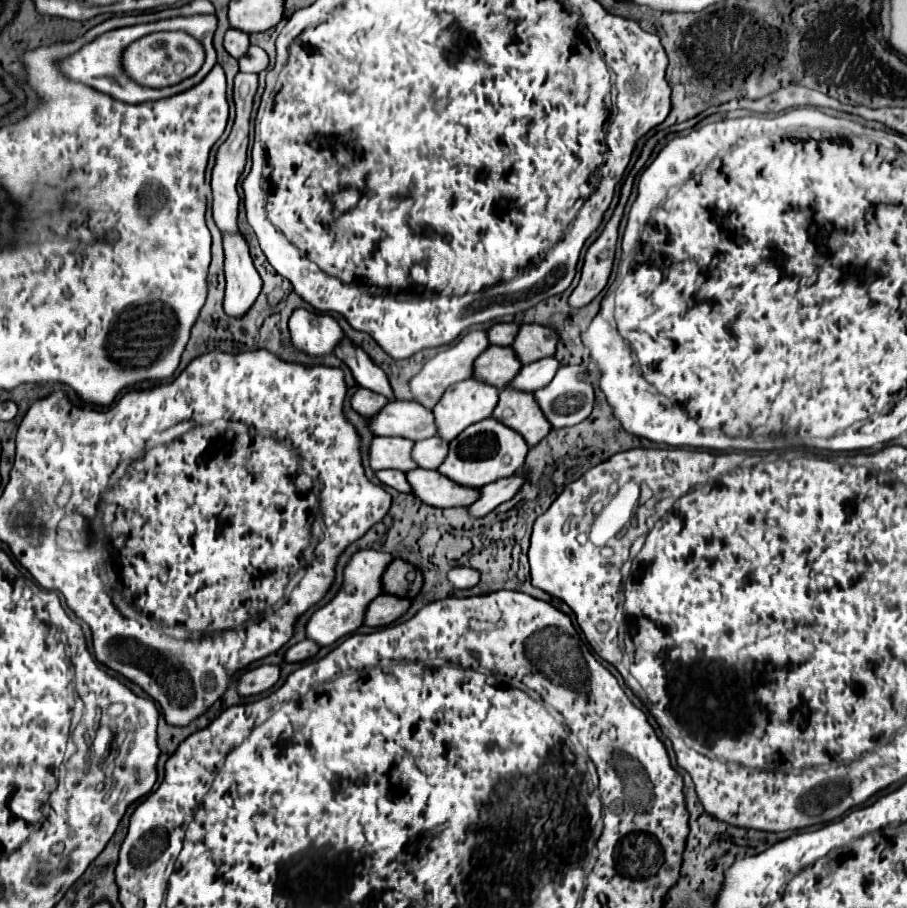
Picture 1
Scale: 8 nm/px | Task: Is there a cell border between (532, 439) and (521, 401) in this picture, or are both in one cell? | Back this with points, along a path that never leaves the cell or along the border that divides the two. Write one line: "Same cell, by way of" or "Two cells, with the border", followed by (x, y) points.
Same cell, by way of (531, 420)

